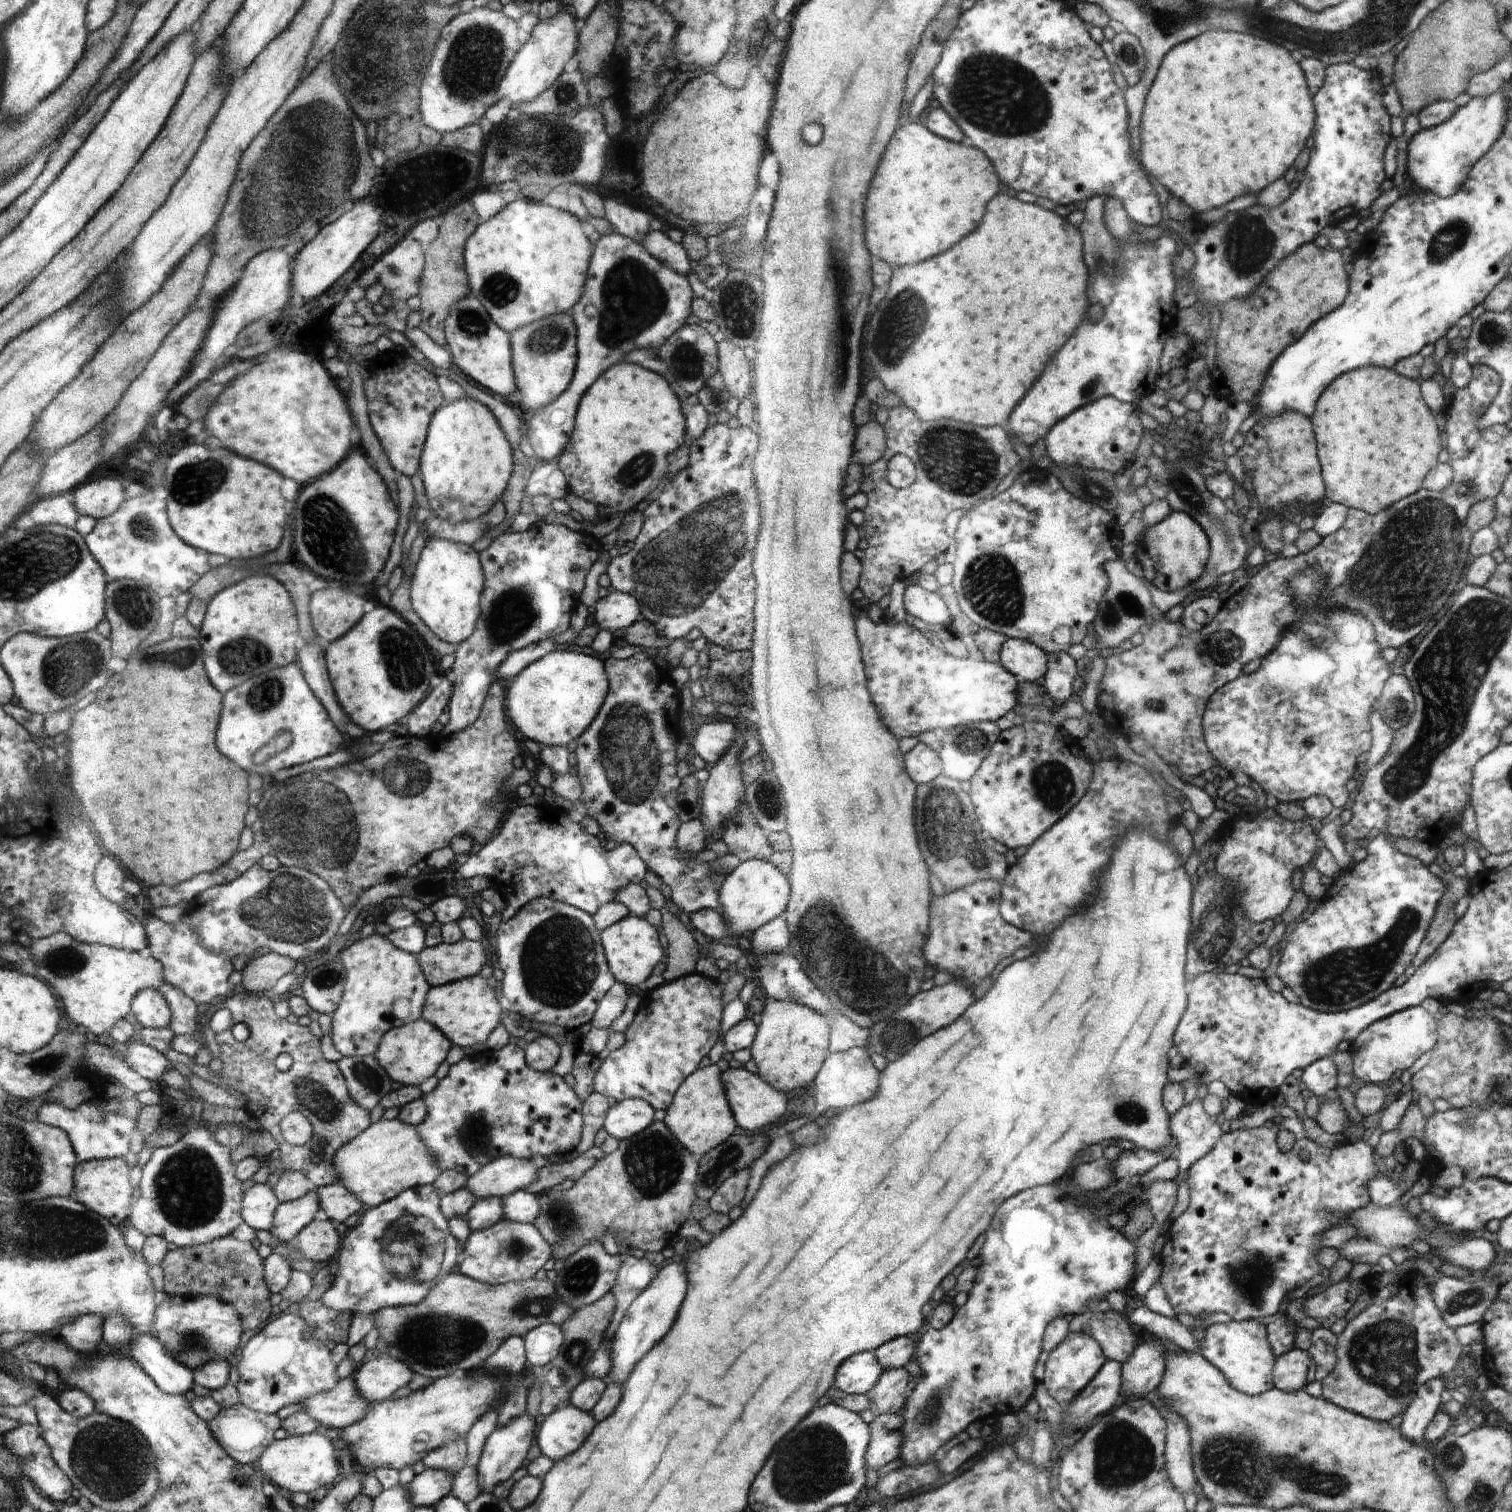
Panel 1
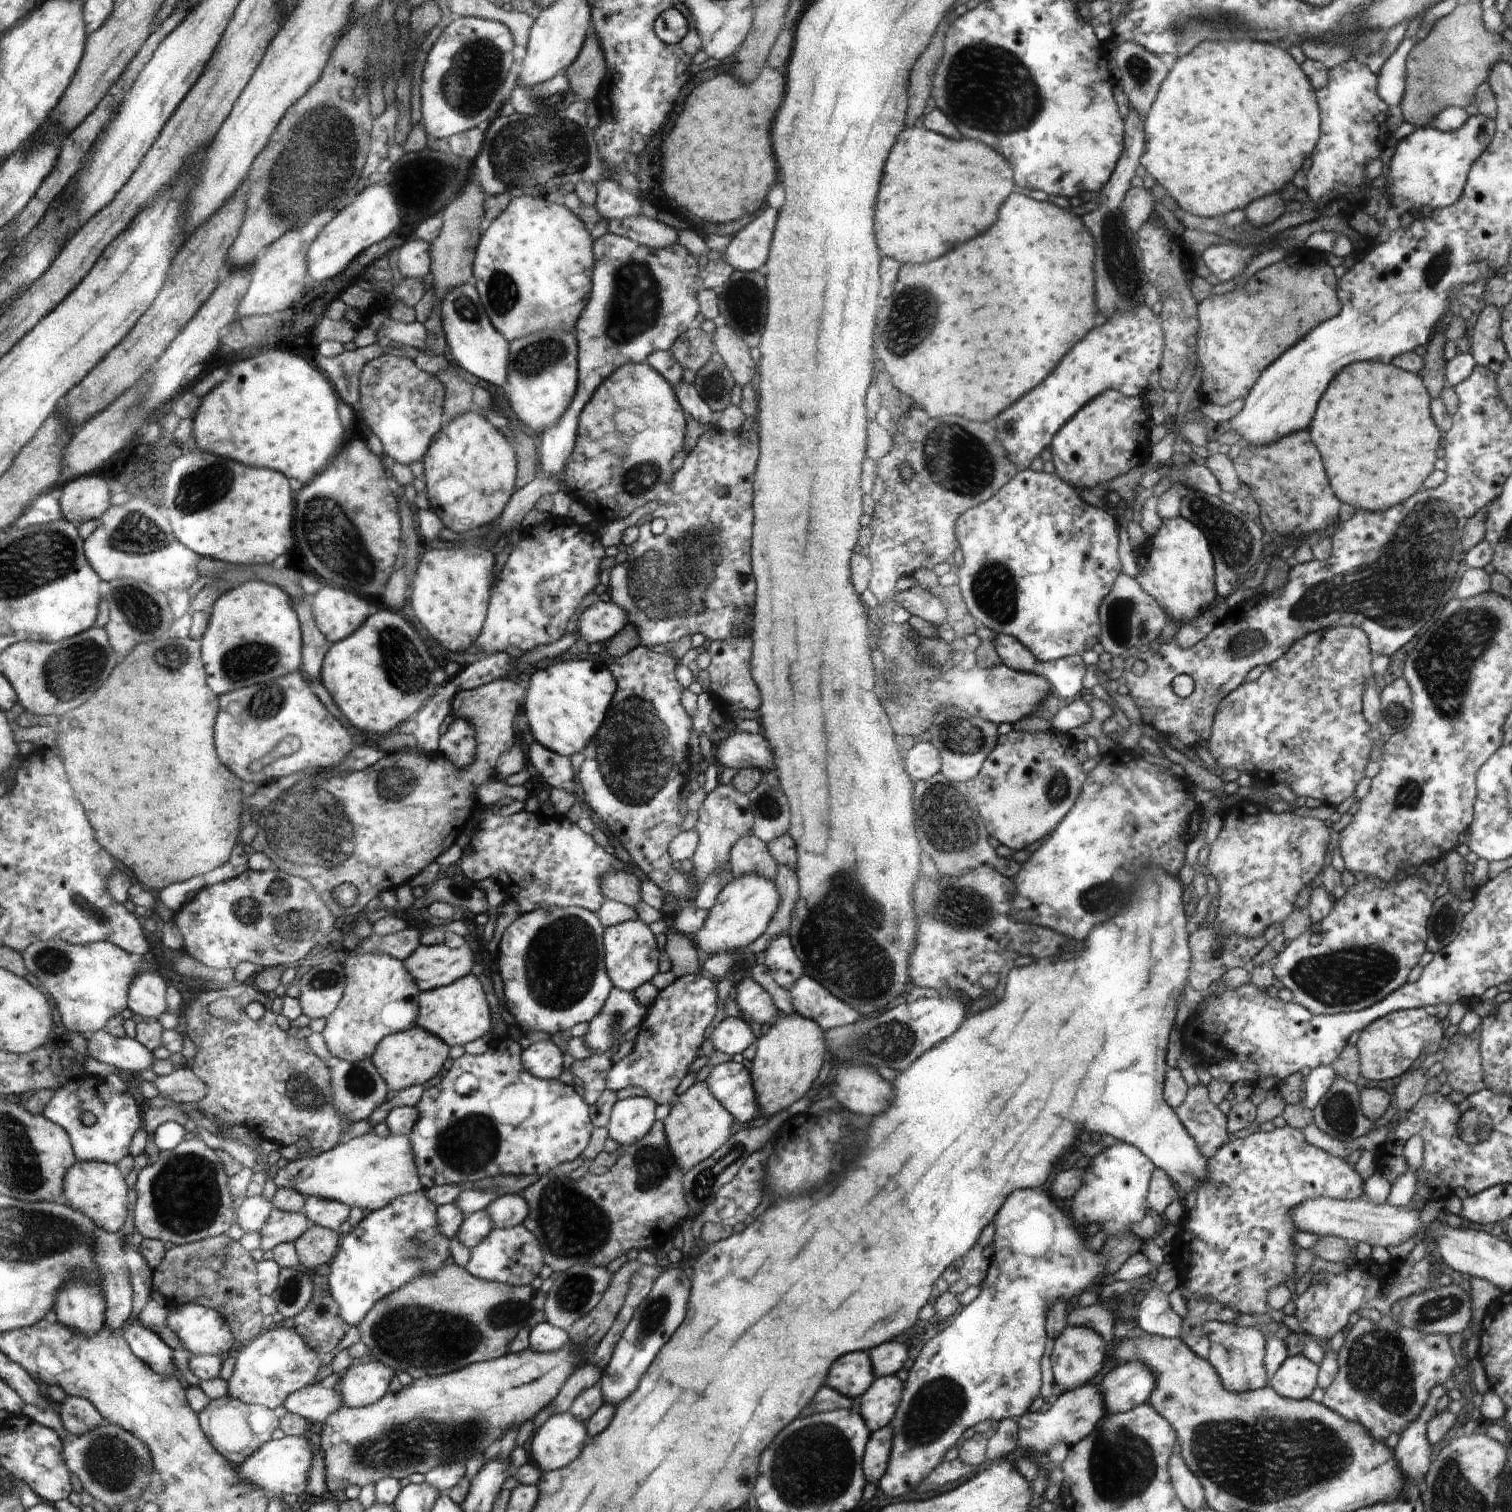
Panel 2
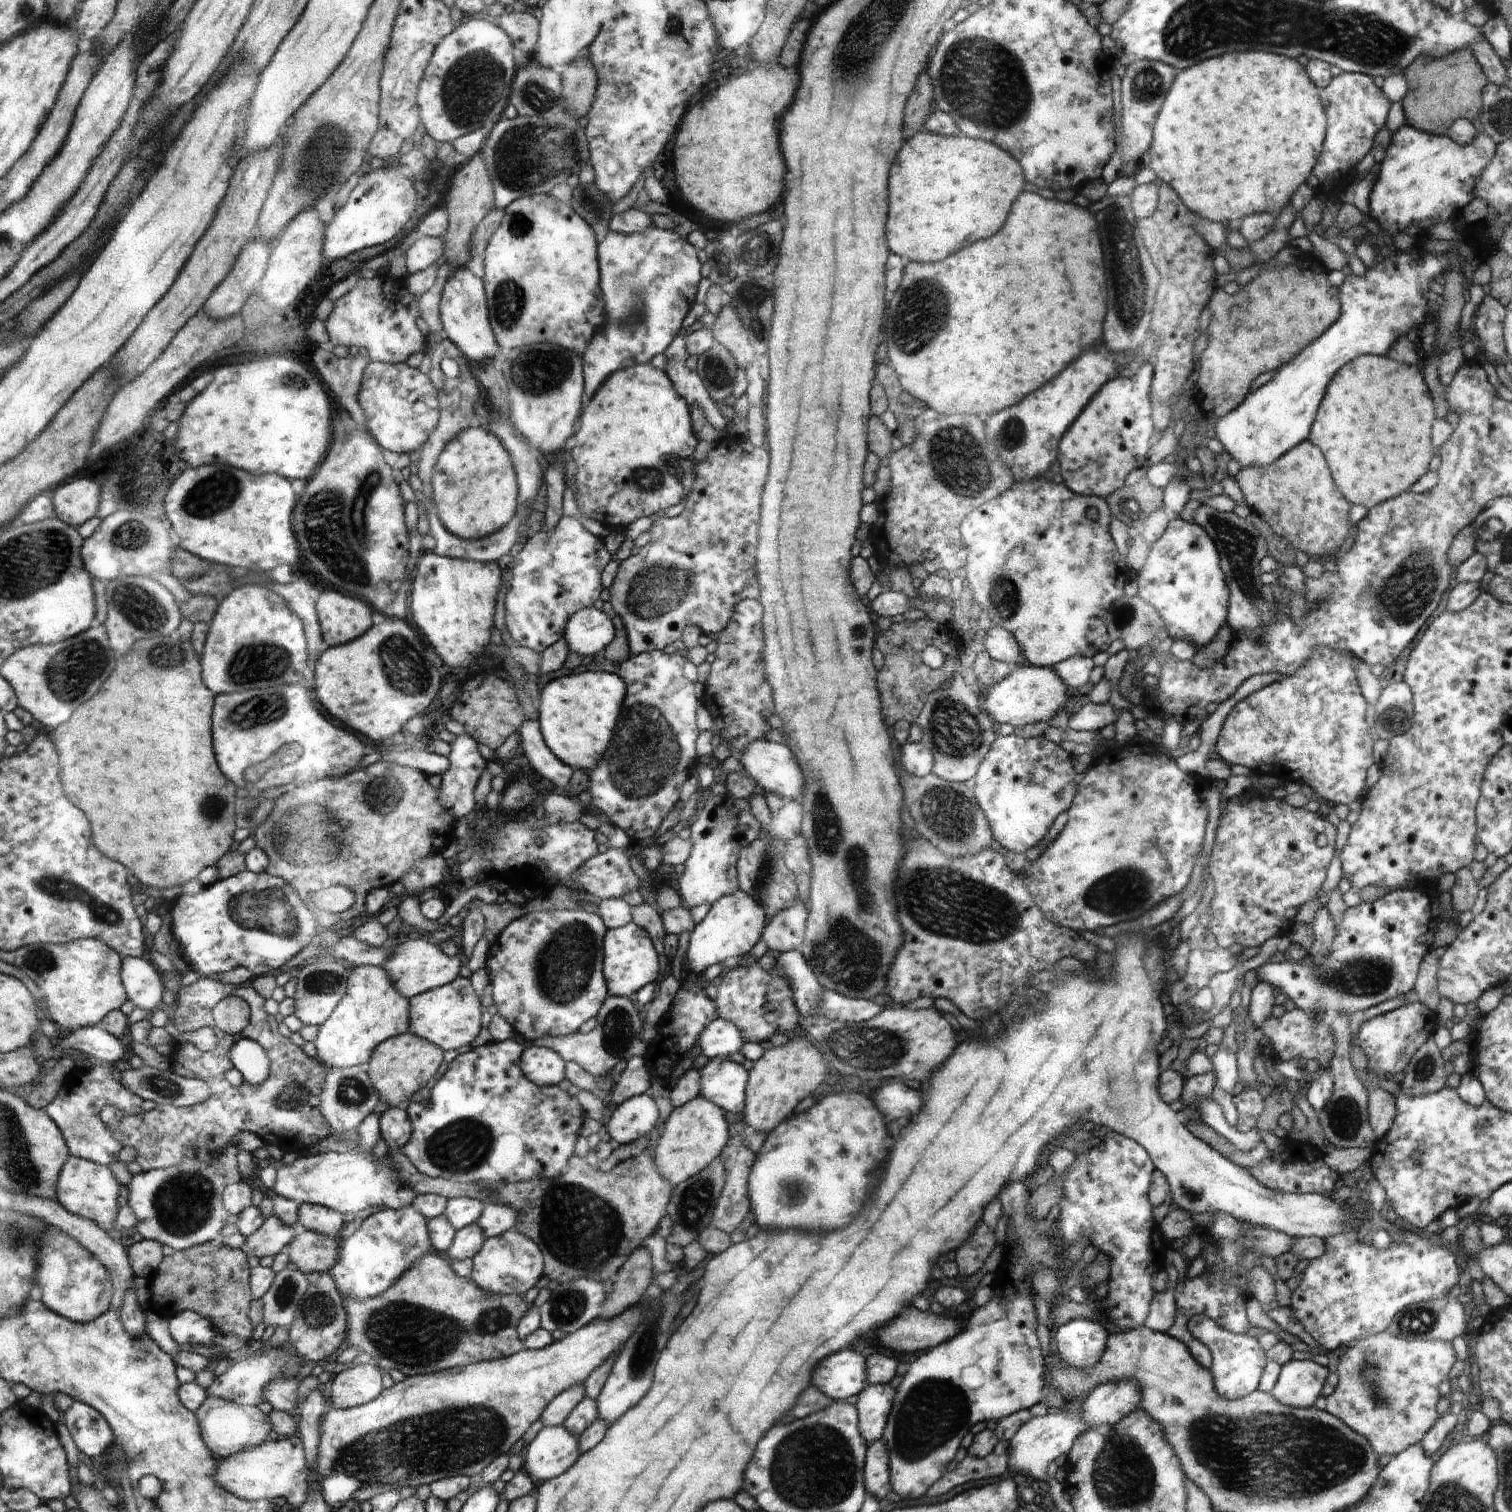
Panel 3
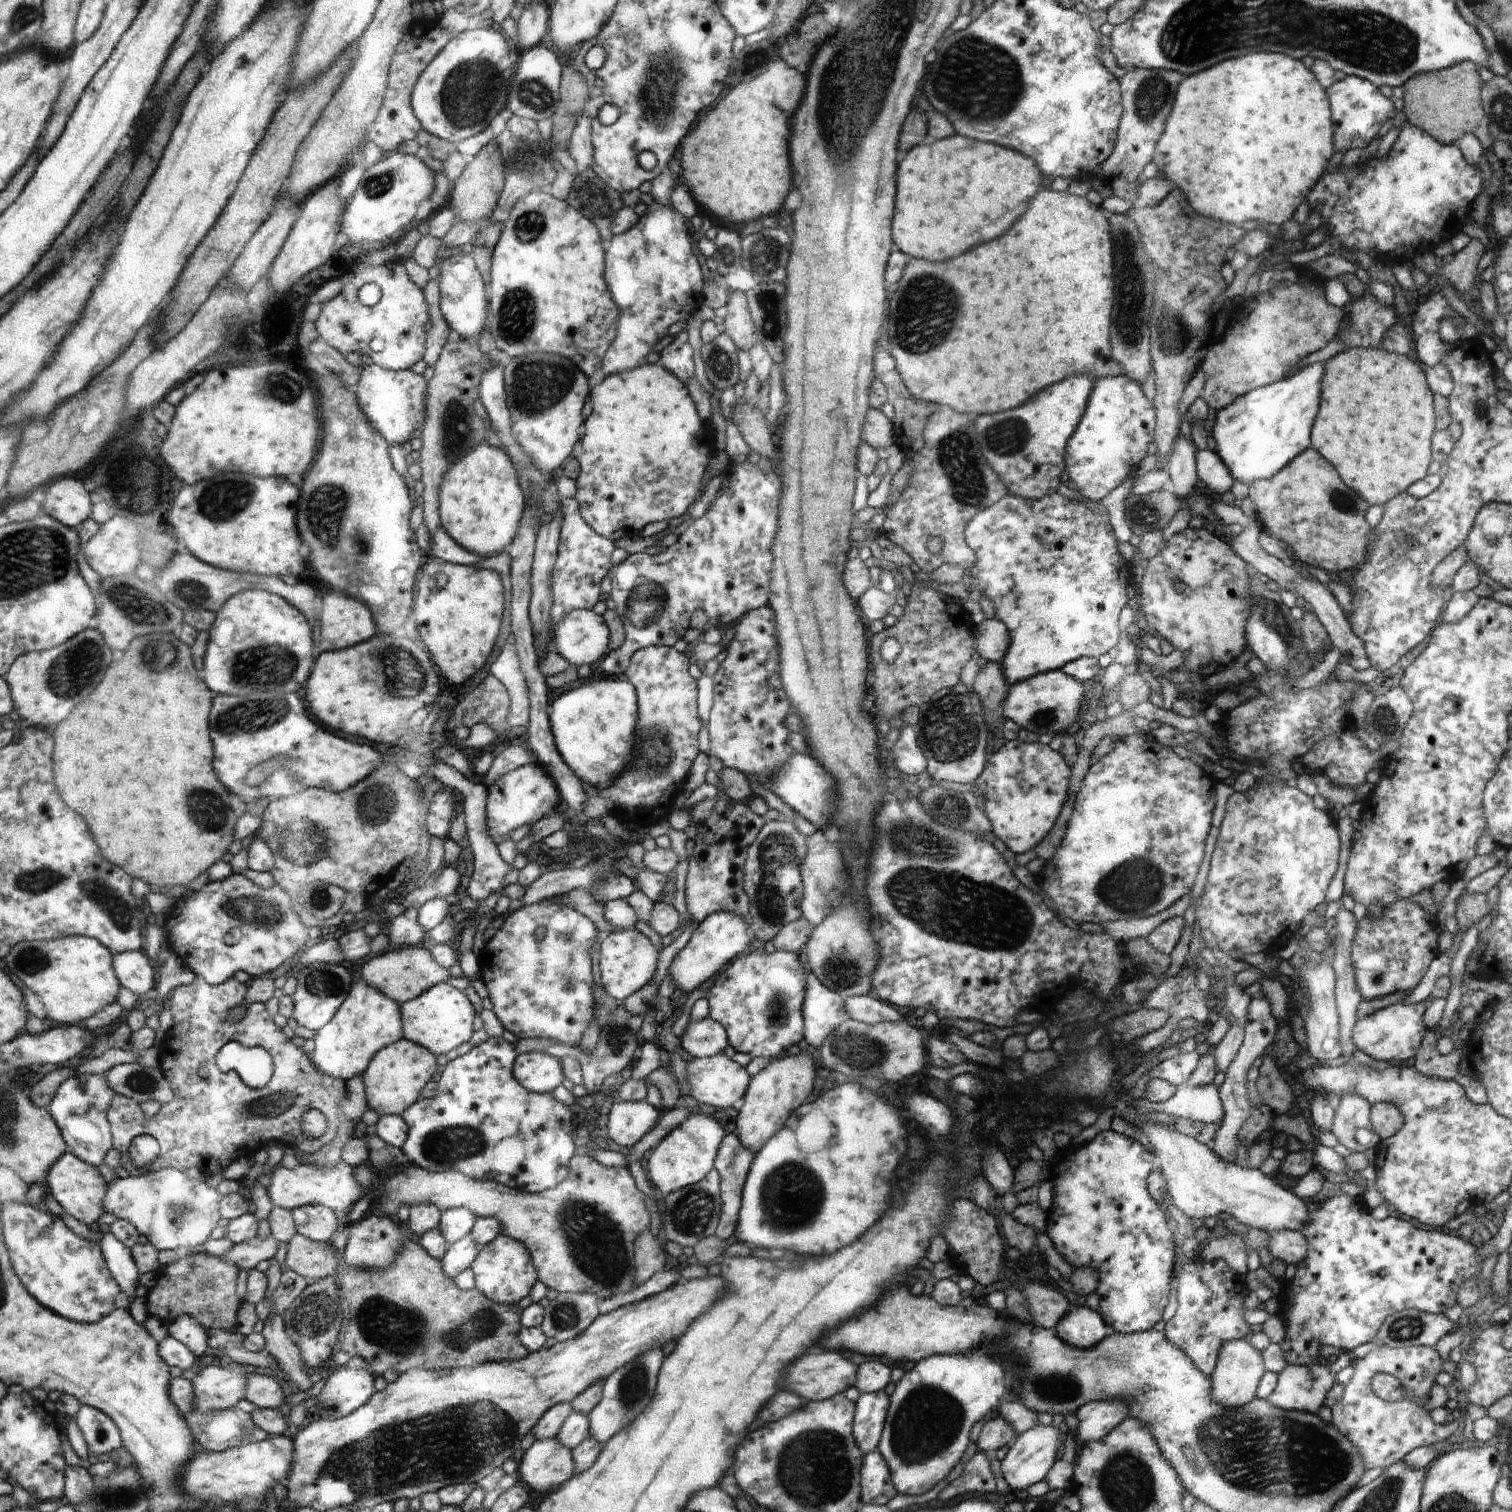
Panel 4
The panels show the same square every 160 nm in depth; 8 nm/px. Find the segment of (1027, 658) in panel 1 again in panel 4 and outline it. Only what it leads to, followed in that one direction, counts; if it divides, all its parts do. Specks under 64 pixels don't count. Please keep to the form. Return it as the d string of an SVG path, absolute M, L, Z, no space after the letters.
M996 617L984 619L978 630L978 654L989 662L1000 664L1012 646L1012 634L1006 624Z

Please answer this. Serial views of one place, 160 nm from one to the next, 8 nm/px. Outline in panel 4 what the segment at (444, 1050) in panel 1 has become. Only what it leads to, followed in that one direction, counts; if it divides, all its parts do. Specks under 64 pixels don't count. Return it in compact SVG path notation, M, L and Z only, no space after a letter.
M406 1038L397 1040L396 1043L382 1047L373 1056L368 1070L361 1074L364 1086L367 1108L380 1115L401 1116L410 1106L418 1101L422 1088L428 1080L436 1074L438 1064L436 1055L430 1049L409 1041Z

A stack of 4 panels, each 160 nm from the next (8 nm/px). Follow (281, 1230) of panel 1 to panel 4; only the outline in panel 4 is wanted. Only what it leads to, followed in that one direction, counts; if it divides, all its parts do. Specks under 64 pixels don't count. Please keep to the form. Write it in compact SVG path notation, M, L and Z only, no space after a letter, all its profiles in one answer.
M271 1235L267 1238L257 1236L245 1243L232 1245L225 1254L223 1259L231 1265L246 1272L256 1268L258 1262L262 1260L272 1260L275 1258L279 1242Z

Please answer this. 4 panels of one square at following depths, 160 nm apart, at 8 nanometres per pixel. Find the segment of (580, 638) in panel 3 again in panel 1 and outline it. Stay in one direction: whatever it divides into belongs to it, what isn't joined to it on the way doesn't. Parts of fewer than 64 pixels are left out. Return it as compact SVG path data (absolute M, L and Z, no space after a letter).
M618 591L603 594L592 610L595 624L600 628L599 632L602 629L610 630L612 633L616 630L624 631L641 618L641 607L637 600Z

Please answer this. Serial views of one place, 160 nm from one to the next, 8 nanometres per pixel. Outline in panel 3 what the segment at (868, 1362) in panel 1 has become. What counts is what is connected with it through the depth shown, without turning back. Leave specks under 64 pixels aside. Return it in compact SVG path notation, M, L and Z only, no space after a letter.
M852 1350L836 1352L830 1360L822 1360L822 1364L818 1364L810 1384L834 1401L859 1396L868 1387L867 1362L864 1356Z

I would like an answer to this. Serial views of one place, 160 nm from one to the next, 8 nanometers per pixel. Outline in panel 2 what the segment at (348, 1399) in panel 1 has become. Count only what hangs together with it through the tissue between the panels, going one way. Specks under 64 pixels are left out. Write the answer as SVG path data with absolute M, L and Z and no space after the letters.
M314 1383L291 1392L284 1402L284 1408L292 1414L305 1417L310 1423L323 1424L330 1415L340 1410L344 1398L340 1392Z

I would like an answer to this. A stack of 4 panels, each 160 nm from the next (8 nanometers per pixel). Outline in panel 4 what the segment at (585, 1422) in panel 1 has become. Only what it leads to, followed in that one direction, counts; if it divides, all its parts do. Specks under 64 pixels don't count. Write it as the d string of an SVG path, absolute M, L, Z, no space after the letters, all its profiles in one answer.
M556 1439L535 1440L518 1464L516 1476L530 1492L550 1492L573 1478L571 1448Z

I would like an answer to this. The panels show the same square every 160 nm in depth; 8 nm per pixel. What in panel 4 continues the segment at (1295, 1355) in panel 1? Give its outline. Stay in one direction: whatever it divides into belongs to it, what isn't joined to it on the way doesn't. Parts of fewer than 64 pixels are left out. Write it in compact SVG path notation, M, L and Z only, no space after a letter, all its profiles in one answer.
M1324 1364L1286 1365L1277 1374L1276 1388L1267 1401L1285 1411L1316 1415L1336 1381Z

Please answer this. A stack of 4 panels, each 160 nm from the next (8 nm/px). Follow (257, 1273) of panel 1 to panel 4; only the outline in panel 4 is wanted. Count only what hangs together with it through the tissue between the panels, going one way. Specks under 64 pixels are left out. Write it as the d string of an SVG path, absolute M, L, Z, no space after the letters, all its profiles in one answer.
M207 1253L180 1255L173 1265L161 1271L159 1285L150 1292L148 1299L151 1314L166 1322L173 1322L182 1315L196 1317L207 1329L230 1330L236 1322L236 1272L237 1267L228 1264L223 1256Z

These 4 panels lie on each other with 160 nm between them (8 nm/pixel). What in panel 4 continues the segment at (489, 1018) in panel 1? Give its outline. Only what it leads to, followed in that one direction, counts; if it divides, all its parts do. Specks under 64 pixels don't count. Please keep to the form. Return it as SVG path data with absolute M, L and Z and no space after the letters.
M438 983L424 994L401 1005L401 1020L404 1022L404 1038L430 1049L436 1056L448 1054L462 1042L470 1040L474 1007L465 995L447 983Z

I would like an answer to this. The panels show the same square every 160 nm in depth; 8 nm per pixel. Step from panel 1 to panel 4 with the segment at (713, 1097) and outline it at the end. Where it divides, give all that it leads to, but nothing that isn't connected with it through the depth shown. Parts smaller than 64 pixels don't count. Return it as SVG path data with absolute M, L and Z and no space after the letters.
M690 1114L668 1136L653 1148L650 1158L644 1161L644 1170L654 1190L661 1197L701 1181L713 1167L724 1130L704 1114Z

